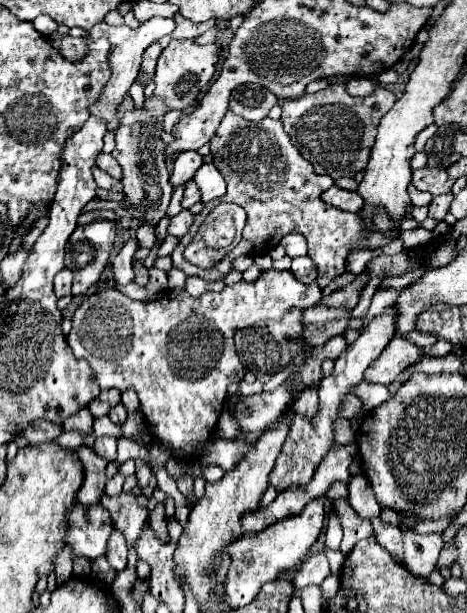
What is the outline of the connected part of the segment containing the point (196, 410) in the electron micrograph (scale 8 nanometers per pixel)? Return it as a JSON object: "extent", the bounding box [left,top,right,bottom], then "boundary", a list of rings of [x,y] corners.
{"extent":[67,270,321,458],"boundary":[[[263,270],[255,282],[235,282],[221,292],[207,290],[193,298],[187,290],[169,292],[163,298],[139,302],[121,294],[117,288],[101,290],[75,310],[73,328],[67,342],[77,358],[85,358],[99,380],[101,388],[117,388],[119,392],[135,390],[147,420],[147,428],[155,440],[169,444],[175,458],[193,456],[195,448],[207,442],[217,426],[217,420],[227,398],[227,386],[237,384],[245,368],[237,356],[233,356],[233,336],[237,330],[257,324],[259,320],[281,318],[289,306],[311,308],[319,302],[321,288],[317,282],[301,284],[289,270]]]}

